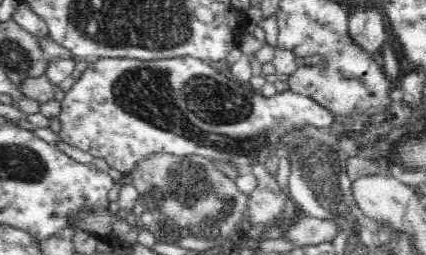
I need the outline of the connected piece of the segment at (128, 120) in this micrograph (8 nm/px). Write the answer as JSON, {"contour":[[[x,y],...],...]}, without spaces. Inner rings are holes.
{"contour":[[[190,56],[176,57],[172,59],[156,59],[152,61],[142,61],[141,59],[126,58],[97,58],[93,59],[91,63],[88,63],[87,68],[83,71],[81,77],[74,81],[74,85],[71,89],[64,93],[64,98],[61,101],[60,122],[62,124],[61,131],[59,133],[62,141],[82,149],[82,151],[88,151],[94,157],[103,157],[111,168],[116,168],[124,175],[130,173],[140,160],[147,158],[150,154],[158,152],[166,152],[168,154],[174,154],[182,157],[191,155],[200,155],[206,159],[220,162],[230,162],[238,168],[245,165],[252,165],[255,161],[260,159],[264,160],[274,155],[278,147],[282,147],[281,137],[290,131],[298,131],[306,125],[311,127],[320,127],[322,129],[328,129],[332,123],[336,122],[336,117],[330,110],[322,104],[312,100],[312,98],[294,93],[288,89],[283,92],[277,92],[272,97],[266,97],[263,94],[254,95],[254,89],[250,87],[244,88],[239,85],[239,82],[233,80],[227,73],[222,73],[216,68],[215,65],[204,63],[200,59],[196,59]]]}

